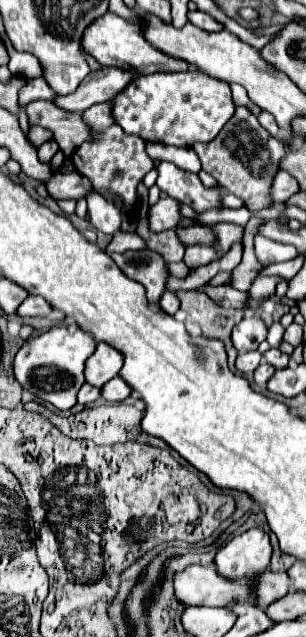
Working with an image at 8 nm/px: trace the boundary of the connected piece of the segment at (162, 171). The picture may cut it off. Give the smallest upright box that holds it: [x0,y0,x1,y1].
[158,162,222,212]

